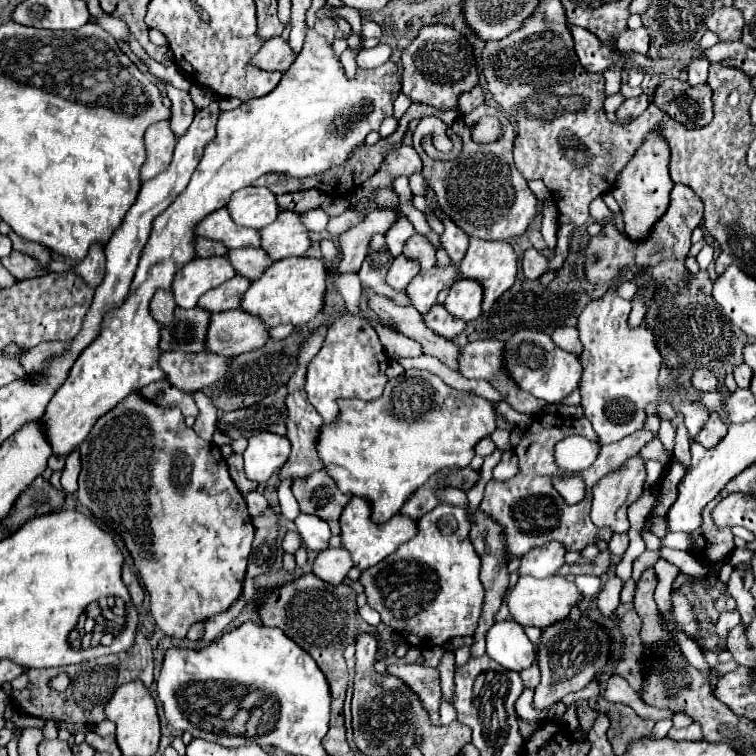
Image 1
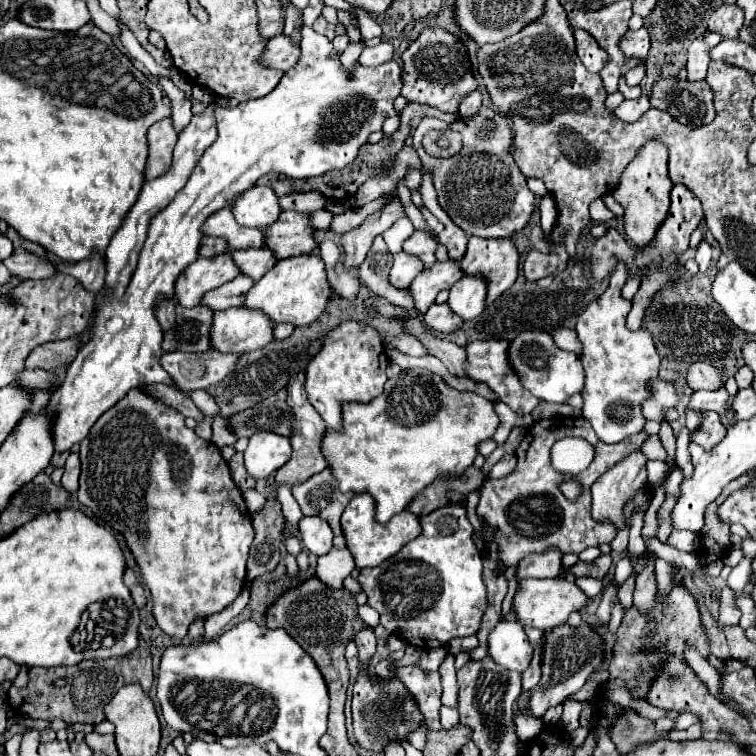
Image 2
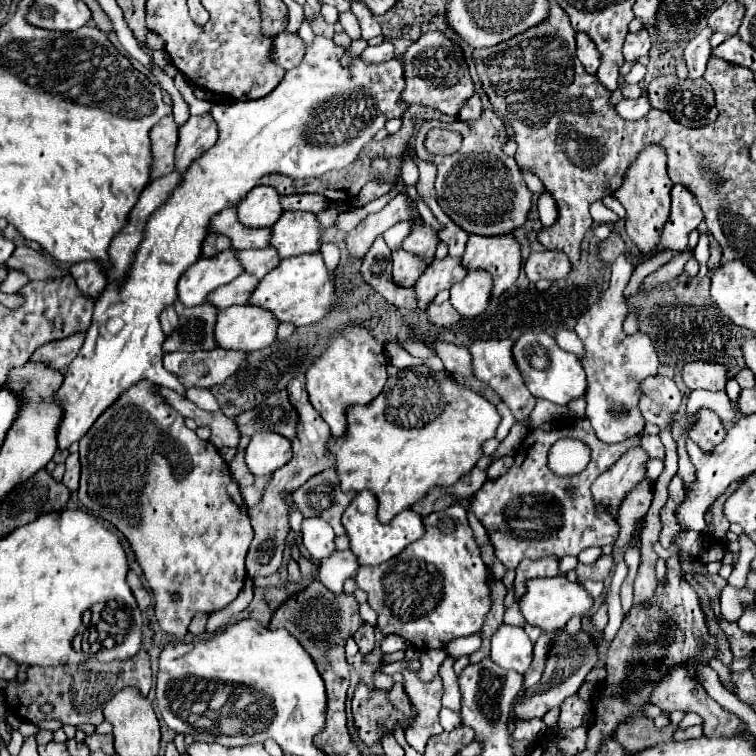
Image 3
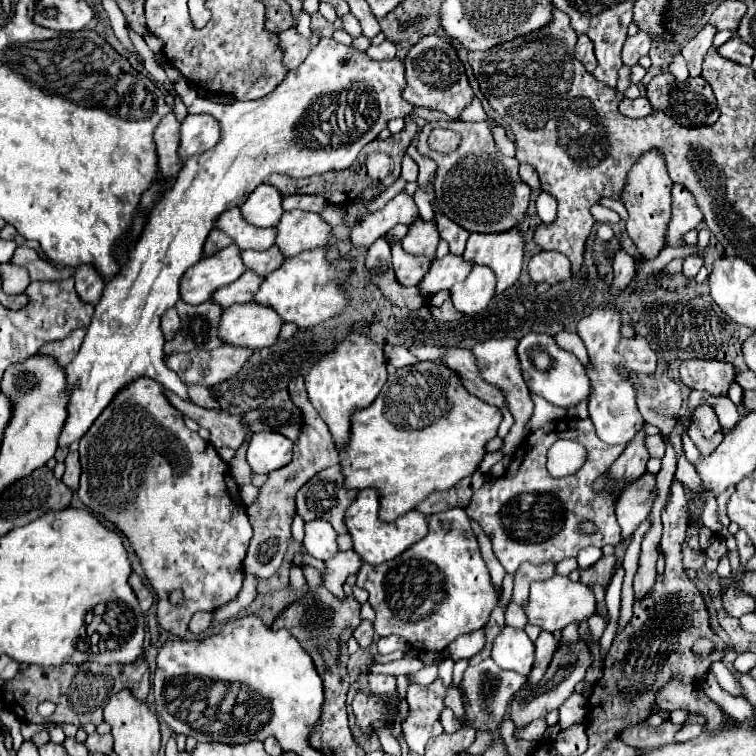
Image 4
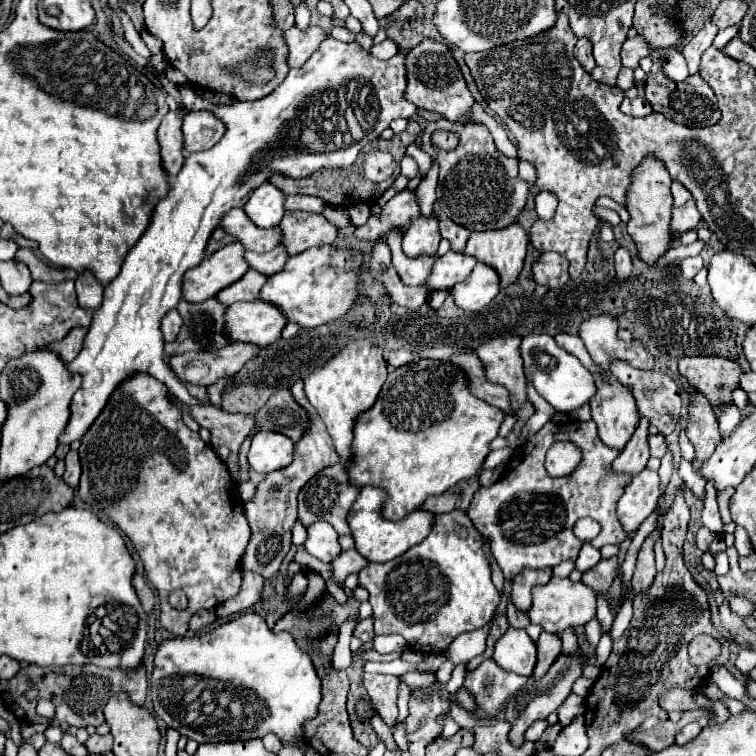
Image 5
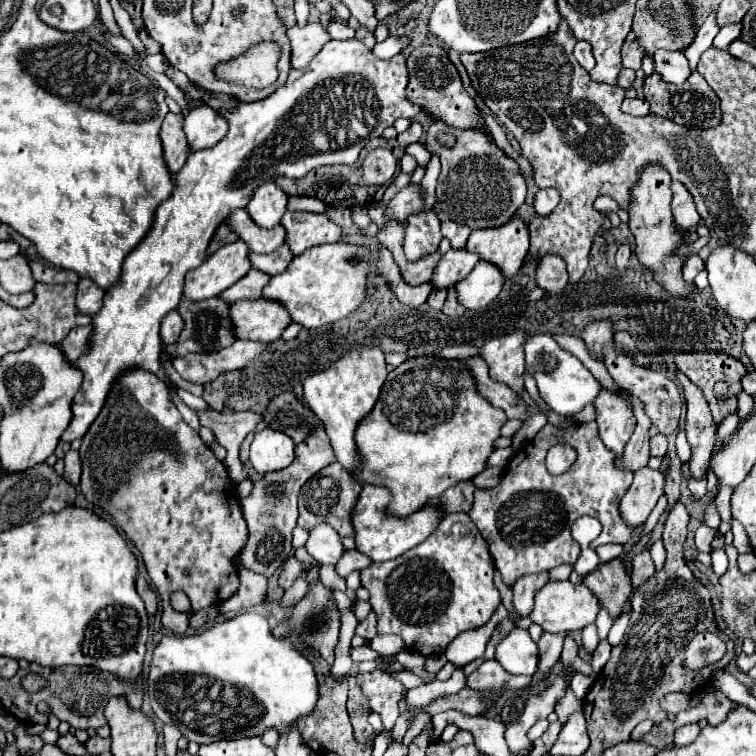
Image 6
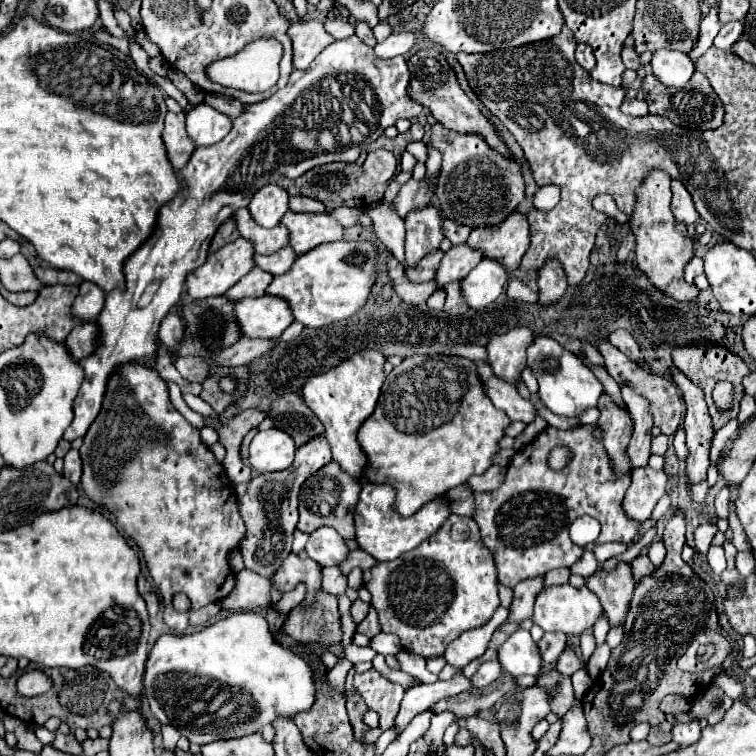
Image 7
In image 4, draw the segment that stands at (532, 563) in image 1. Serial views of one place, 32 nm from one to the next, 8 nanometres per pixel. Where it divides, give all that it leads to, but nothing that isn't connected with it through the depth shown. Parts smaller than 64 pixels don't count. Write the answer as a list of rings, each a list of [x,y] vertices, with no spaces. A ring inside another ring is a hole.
[[[544,562],[544,564],[522,564],[516,572],[514,578],[514,594],[512,600],[516,604],[524,604],[528,600],[528,584],[532,580],[548,580],[556,574],[556,564],[554,562]]]

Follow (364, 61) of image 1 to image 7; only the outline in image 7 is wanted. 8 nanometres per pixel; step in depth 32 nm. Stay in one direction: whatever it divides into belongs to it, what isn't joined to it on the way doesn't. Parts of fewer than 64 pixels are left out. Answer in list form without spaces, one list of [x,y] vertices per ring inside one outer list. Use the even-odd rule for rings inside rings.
[[[400,32],[400,34],[390,34],[384,42],[374,46],[374,54],[378,58],[394,58],[400,54],[406,54],[408,50],[412,50],[416,42],[416,34],[412,32]]]

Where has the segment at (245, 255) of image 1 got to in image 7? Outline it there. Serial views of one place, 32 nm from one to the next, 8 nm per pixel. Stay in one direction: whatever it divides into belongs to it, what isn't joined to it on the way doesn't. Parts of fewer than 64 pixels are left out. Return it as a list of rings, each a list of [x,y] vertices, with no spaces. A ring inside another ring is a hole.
[[[290,246],[280,248],[278,252],[270,254],[270,256],[262,256],[262,254],[254,254],[254,264],[266,272],[272,272],[272,276],[276,274],[284,274],[290,266],[292,260],[296,260],[296,254],[292,252]]]

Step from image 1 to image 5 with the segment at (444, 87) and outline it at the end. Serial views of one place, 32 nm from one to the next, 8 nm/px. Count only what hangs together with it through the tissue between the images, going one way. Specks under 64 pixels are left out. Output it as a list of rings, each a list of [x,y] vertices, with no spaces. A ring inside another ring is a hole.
[[[424,38],[416,48],[412,48],[406,56],[406,78],[408,78],[408,86],[404,92],[404,98],[412,104],[416,104],[418,108],[426,108],[432,112],[438,112],[442,116],[446,116],[446,120],[452,122],[468,122],[466,120],[466,112],[470,110],[470,106],[474,104],[474,98],[466,86],[466,80],[460,72],[460,66],[456,64],[452,50],[448,44],[432,40],[432,38]]]

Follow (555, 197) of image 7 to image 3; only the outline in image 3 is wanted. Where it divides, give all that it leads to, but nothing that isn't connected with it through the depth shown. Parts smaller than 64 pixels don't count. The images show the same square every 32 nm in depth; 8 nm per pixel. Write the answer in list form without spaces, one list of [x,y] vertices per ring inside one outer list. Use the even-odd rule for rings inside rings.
[[[544,192],[540,198],[538,198],[538,212],[540,212],[540,222],[542,222],[542,228],[550,228],[556,218],[558,218],[558,210],[556,210],[556,200]]]

